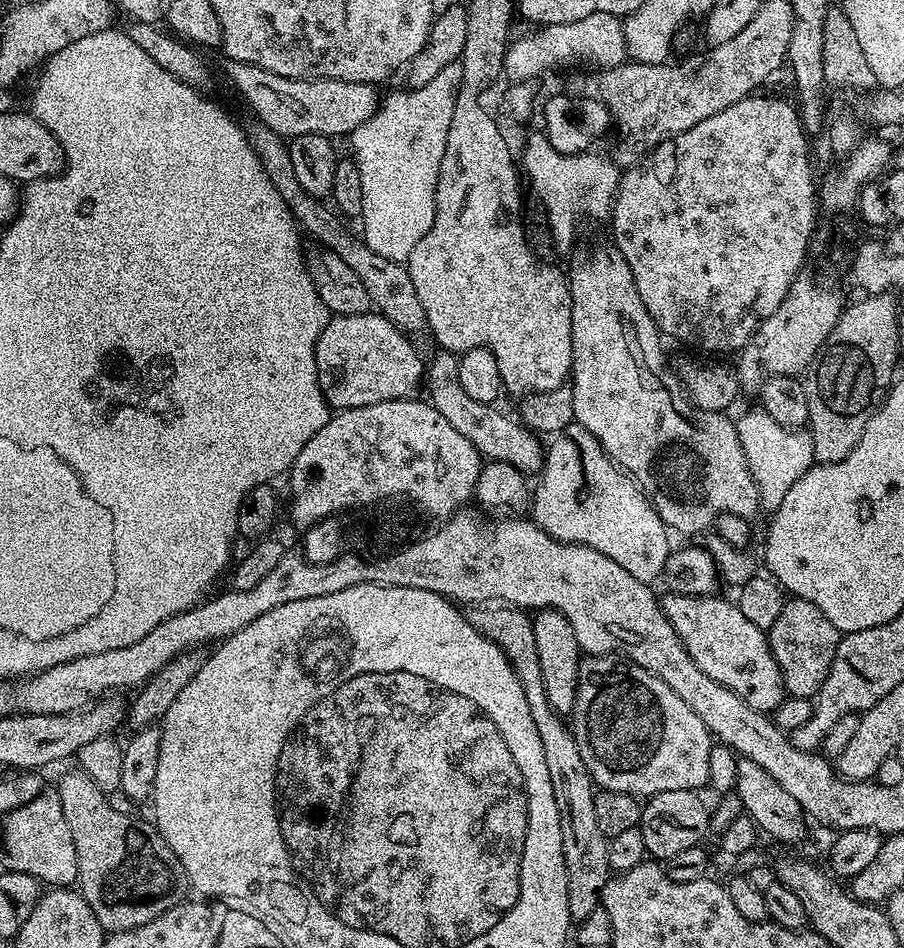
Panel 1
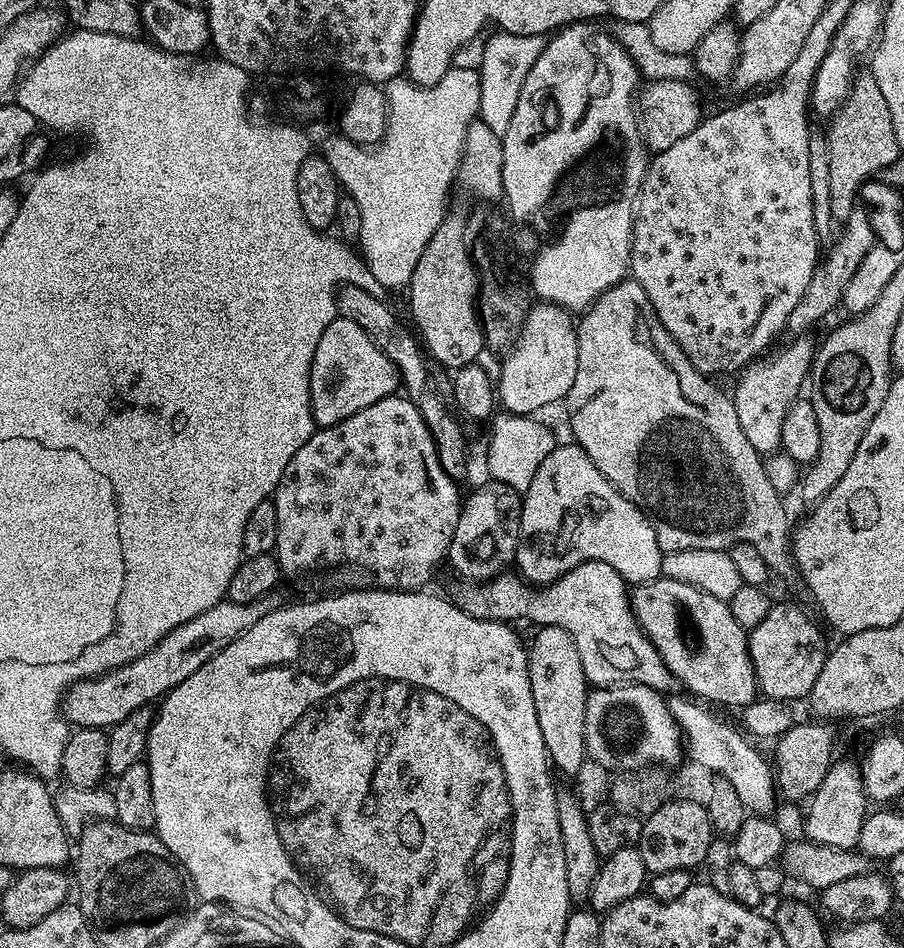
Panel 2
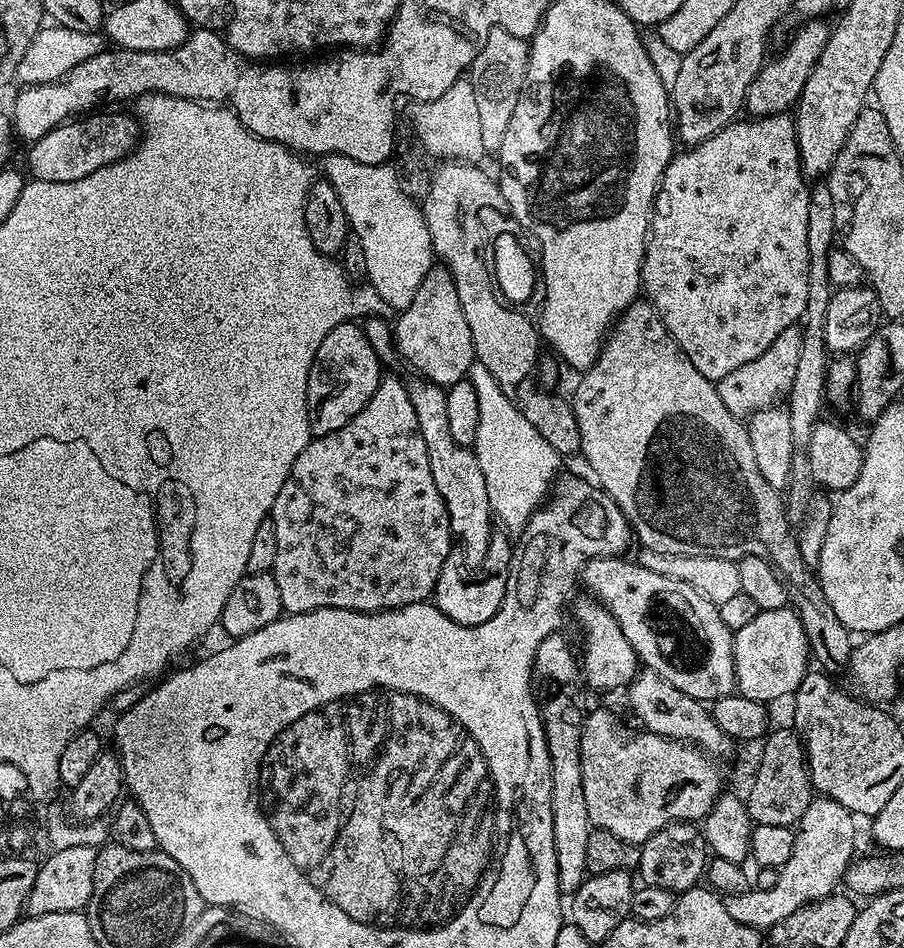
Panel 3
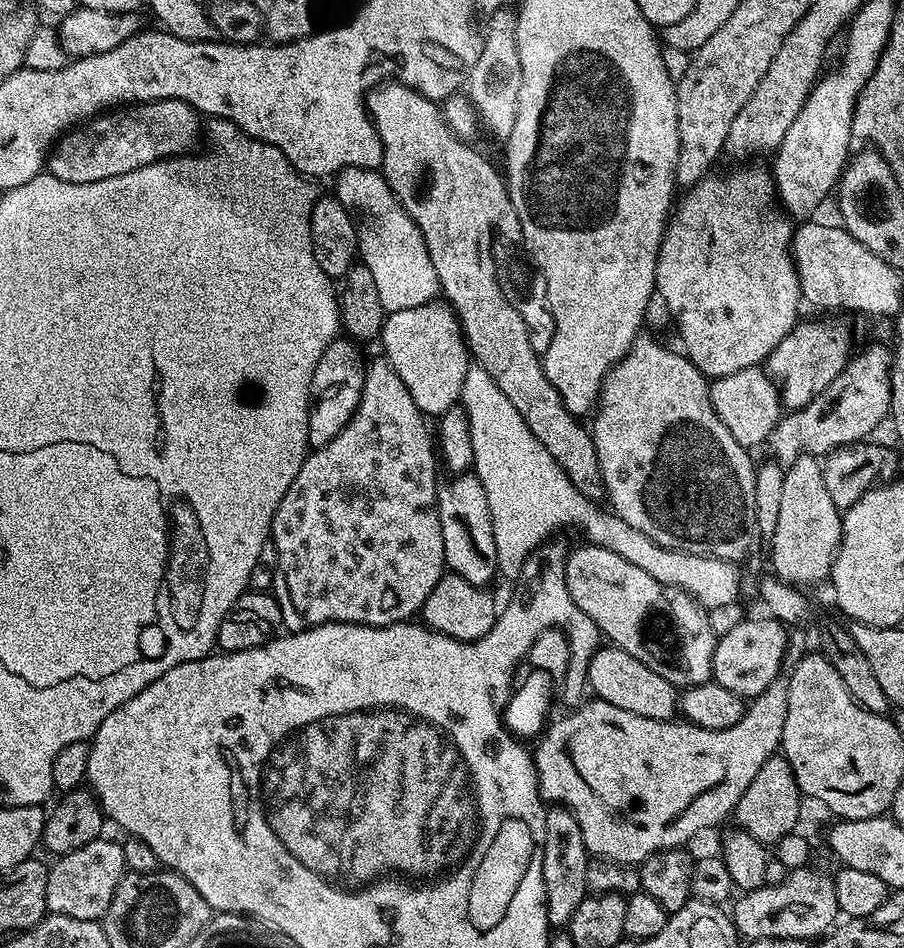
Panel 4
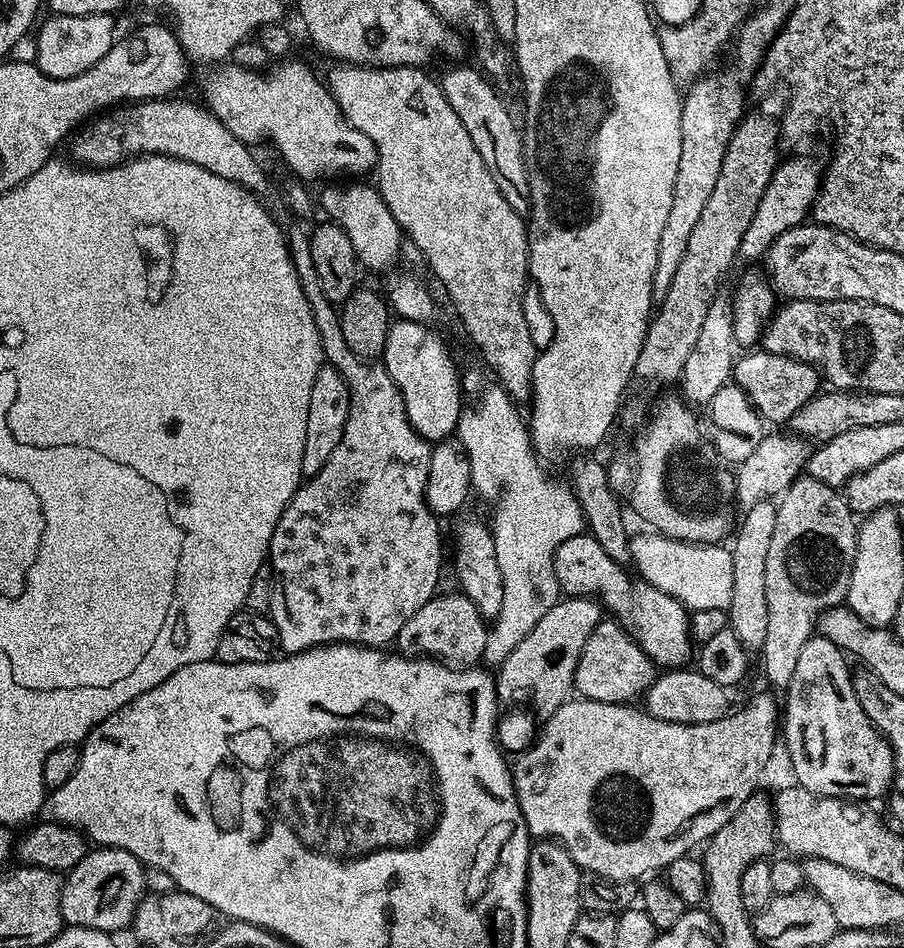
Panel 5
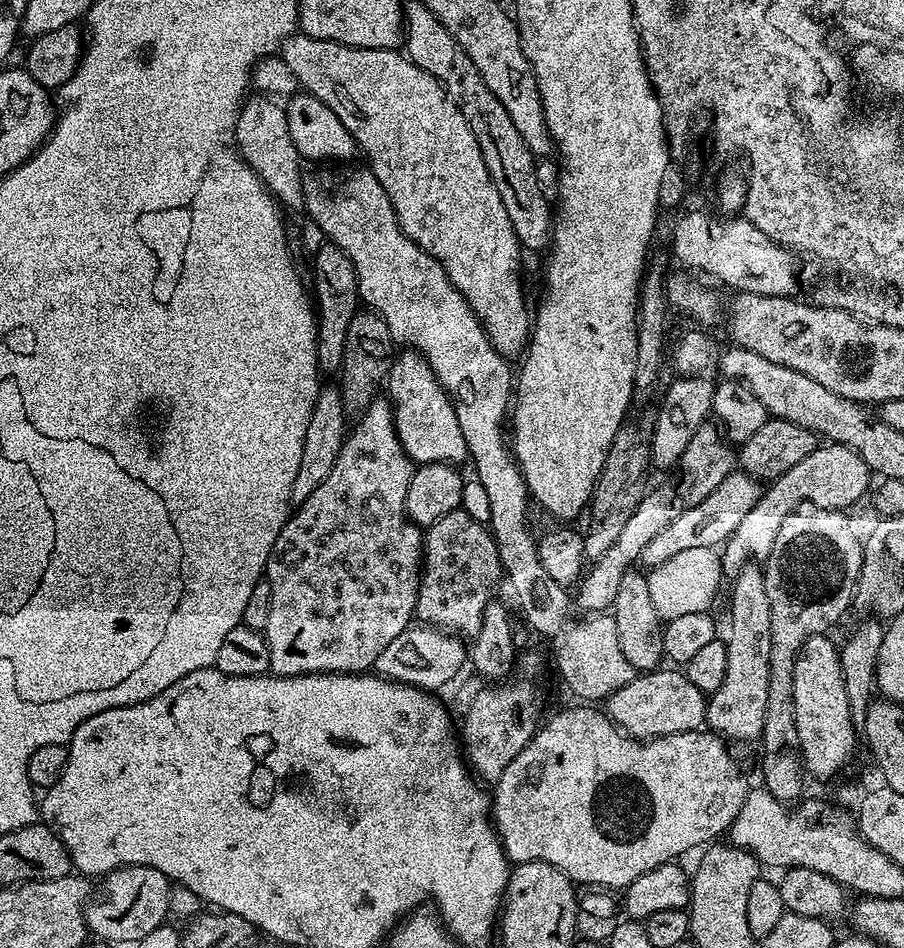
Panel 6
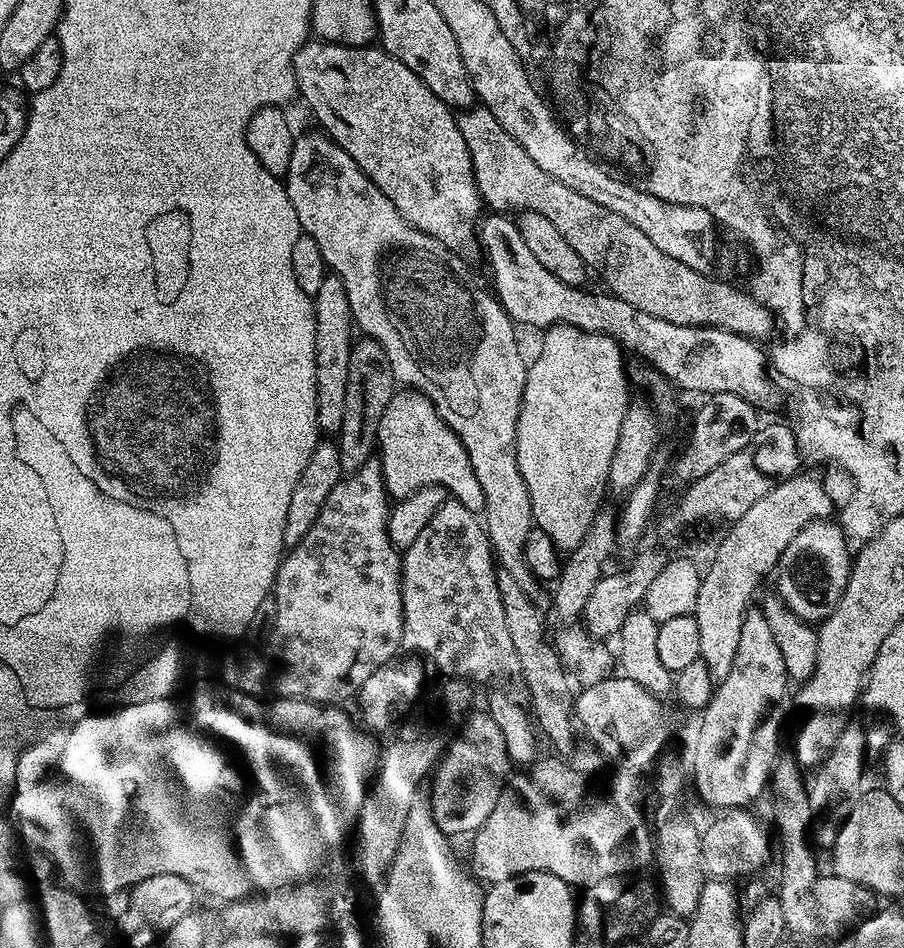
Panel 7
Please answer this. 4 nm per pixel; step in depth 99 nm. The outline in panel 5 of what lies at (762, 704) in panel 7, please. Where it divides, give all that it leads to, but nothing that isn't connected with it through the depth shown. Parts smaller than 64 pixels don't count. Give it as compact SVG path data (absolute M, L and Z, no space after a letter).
M771 499L754 502L743 513L744 521L739 521L730 540L734 558L734 598L730 598L727 608L728 622L732 632L749 650L759 650L766 638L766 554L770 551L770 538L774 538L776 504Z

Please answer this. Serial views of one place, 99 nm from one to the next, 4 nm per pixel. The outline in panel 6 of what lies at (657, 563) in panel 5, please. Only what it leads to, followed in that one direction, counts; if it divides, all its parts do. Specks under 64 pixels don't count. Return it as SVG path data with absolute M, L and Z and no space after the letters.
M697 546L694 550L678 550L672 558L666 558L662 566L647 573L650 586L650 602L658 610L661 621L679 618L681 614L708 612L720 592L720 579L725 579L721 553L715 548Z

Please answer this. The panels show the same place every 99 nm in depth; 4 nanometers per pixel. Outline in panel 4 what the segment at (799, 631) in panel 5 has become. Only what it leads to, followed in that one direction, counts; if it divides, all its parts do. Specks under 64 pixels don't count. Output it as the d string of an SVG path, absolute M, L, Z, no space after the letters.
M800 456L784 468L782 503L778 514L778 526L770 537L772 544L772 568L774 575L784 581L827 581L832 574L836 551L842 538L841 509L834 506L826 491L822 464L815 456Z

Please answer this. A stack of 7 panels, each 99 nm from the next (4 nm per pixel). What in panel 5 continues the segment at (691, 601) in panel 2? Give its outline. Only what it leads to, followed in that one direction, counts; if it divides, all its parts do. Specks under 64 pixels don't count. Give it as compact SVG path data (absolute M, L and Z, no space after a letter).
M590 534L566 538L552 559L551 571L556 572L561 593L568 596L587 596L598 598L605 609L608 608L621 628L635 640L636 645L645 652L653 664L664 670L685 667L694 656L694 641L690 631L690 612L682 602L670 598L662 590L650 586L646 581L636 578L625 565L618 563Z

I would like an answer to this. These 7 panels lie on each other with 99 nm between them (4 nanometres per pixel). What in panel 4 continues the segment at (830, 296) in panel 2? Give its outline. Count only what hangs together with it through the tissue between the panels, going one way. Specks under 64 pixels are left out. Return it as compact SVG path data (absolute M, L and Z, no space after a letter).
M758 366L738 370L735 374L715 377L709 383L708 393L715 413L739 444L747 448L765 443L782 415L780 391L767 371Z

